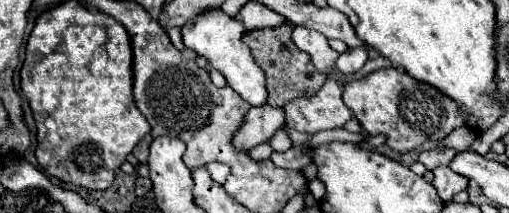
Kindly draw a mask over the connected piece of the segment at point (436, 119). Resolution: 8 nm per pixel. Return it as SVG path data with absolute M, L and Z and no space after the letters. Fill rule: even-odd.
M395 67L377 69L363 79L345 83L343 103L355 113L369 135L387 135L387 147L397 153L407 153L425 141L445 139L453 129L463 127L467 117L451 97Z

